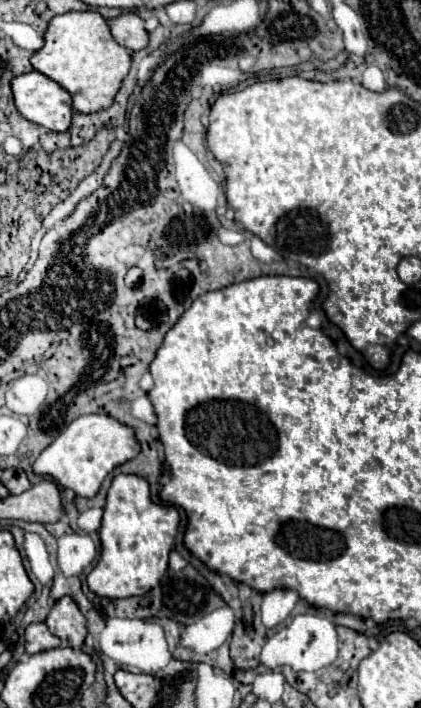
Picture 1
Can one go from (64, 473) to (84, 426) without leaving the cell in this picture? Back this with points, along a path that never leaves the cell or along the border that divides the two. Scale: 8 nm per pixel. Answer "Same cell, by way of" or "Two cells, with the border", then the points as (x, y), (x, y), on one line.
Same cell, by way of (72, 458)

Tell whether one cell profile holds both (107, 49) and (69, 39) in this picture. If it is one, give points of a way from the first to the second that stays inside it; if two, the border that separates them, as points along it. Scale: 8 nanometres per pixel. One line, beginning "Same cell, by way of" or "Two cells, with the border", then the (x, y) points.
Same cell, by way of (88, 43)

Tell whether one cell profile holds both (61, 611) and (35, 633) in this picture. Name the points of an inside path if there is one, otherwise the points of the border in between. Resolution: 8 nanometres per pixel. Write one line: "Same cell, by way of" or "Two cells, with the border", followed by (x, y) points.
Two cells, with the border (45, 622), (46, 626), (48, 626), (48, 628), (50, 629), (50, 632), (54, 634), (54, 636), (58, 636), (58, 638), (61, 640), (62, 646)

